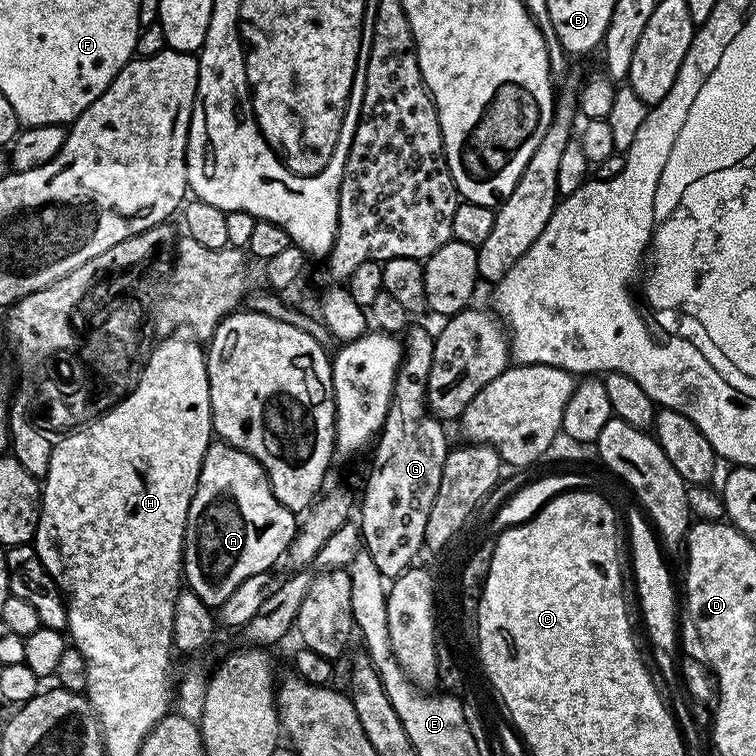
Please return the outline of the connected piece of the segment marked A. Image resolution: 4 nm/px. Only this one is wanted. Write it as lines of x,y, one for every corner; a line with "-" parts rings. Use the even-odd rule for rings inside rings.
213,442
208,445
202,470
198,474
196,489
190,502
190,510
186,518
184,531
184,559
182,561
182,576
187,587
209,608
216,610
230,594
246,578
254,574
262,574
272,570
279,560
287,553
296,537
298,527
297,513
291,512
278,498
274,498
274,490
268,481
264,468
250,454
238,450
223,442

